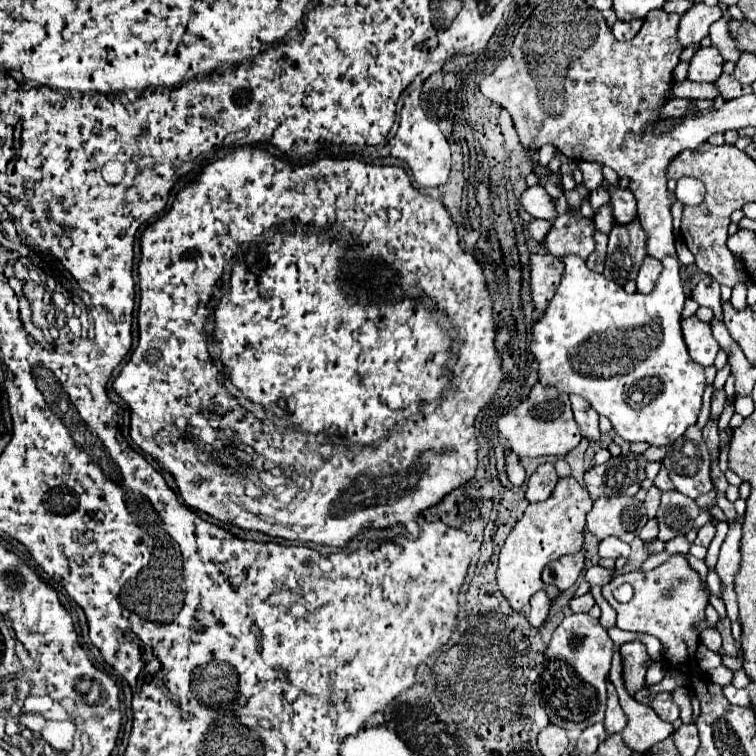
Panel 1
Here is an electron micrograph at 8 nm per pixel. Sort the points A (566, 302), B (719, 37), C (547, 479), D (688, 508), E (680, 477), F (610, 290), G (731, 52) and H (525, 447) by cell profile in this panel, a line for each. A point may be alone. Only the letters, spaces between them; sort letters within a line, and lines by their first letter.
A F
B G
C
D
E
H

